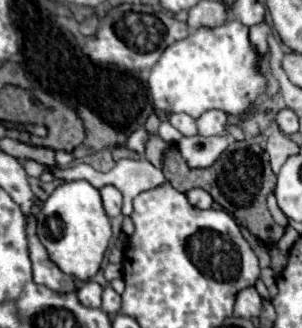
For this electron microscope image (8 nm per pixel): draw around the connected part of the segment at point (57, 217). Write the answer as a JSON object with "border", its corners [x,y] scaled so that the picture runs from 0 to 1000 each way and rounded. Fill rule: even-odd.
{"border":[[[285,549],[205,555],[139,622],[119,713],[159,762],[166,793],[179,793],[205,829],[265,854],[305,848],[331,823],[344,768],[371,726],[364,665],[338,634],[331,579]]]}

